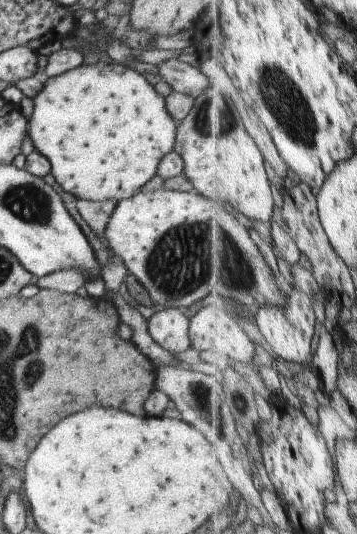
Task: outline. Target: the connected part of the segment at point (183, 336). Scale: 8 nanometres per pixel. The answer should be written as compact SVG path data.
M179 307L164 308L147 320L148 334L168 353L181 354L190 347L190 313Z

